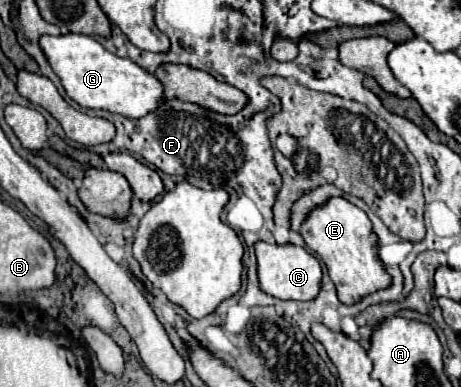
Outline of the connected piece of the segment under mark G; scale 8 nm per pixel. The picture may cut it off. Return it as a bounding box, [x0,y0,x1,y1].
[40,32,164,118]

